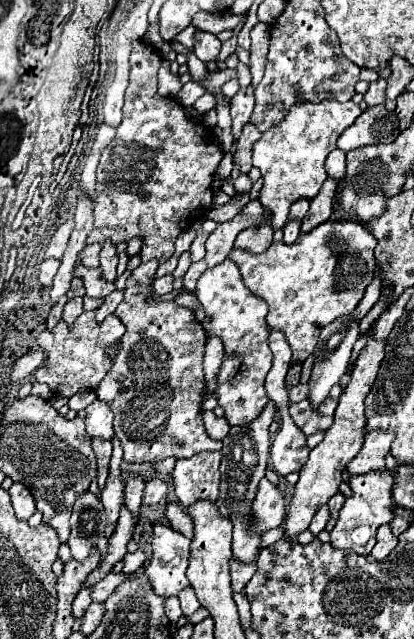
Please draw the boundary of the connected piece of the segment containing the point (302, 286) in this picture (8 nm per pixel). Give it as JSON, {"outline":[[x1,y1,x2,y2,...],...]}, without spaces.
{"outline":[[328,220,308,234,300,234,294,244,272,242,262,254,232,250,232,258,248,290,262,296,270,310,266,322,286,334,292,348,292,362,304,362,320,336,320,330,342,314,350,314,362,300,366,286,376,272,374,248,378,240,358,222]]}

